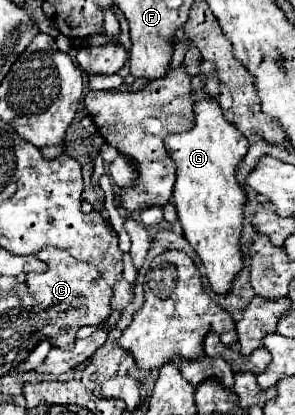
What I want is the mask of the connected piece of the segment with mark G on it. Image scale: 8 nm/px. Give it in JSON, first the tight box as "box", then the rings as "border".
{"box":[165,96,249,294],"border":[[[205,96],[195,102],[193,130],[167,136],[165,148],[177,166],[173,204],[177,208],[183,236],[201,258],[211,290],[215,294],[227,294],[233,280],[243,270],[239,238],[243,230],[243,206],[247,202],[247,194],[235,174],[249,150],[247,138],[225,120],[217,100]]]}

